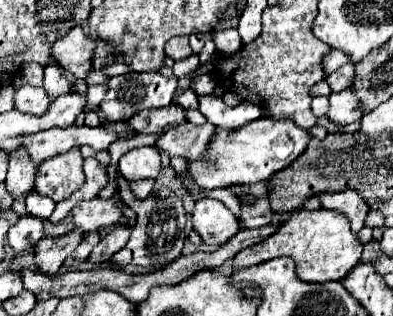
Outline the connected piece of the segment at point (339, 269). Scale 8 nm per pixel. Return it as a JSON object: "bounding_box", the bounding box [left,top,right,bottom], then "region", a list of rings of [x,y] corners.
{"bounding_box":[231,210,363,282],"region":[[[297,210],[277,230],[277,234],[269,236],[269,240],[263,240],[253,248],[241,250],[231,264],[233,264],[233,270],[241,270],[241,268],[267,262],[277,256],[289,256],[297,262],[299,278],[303,282],[331,282],[331,280],[343,280],[347,272],[359,264],[361,250],[363,246],[357,240],[357,234],[351,232],[349,220],[345,214],[333,212],[333,210],[313,210],[313,212]]]}

